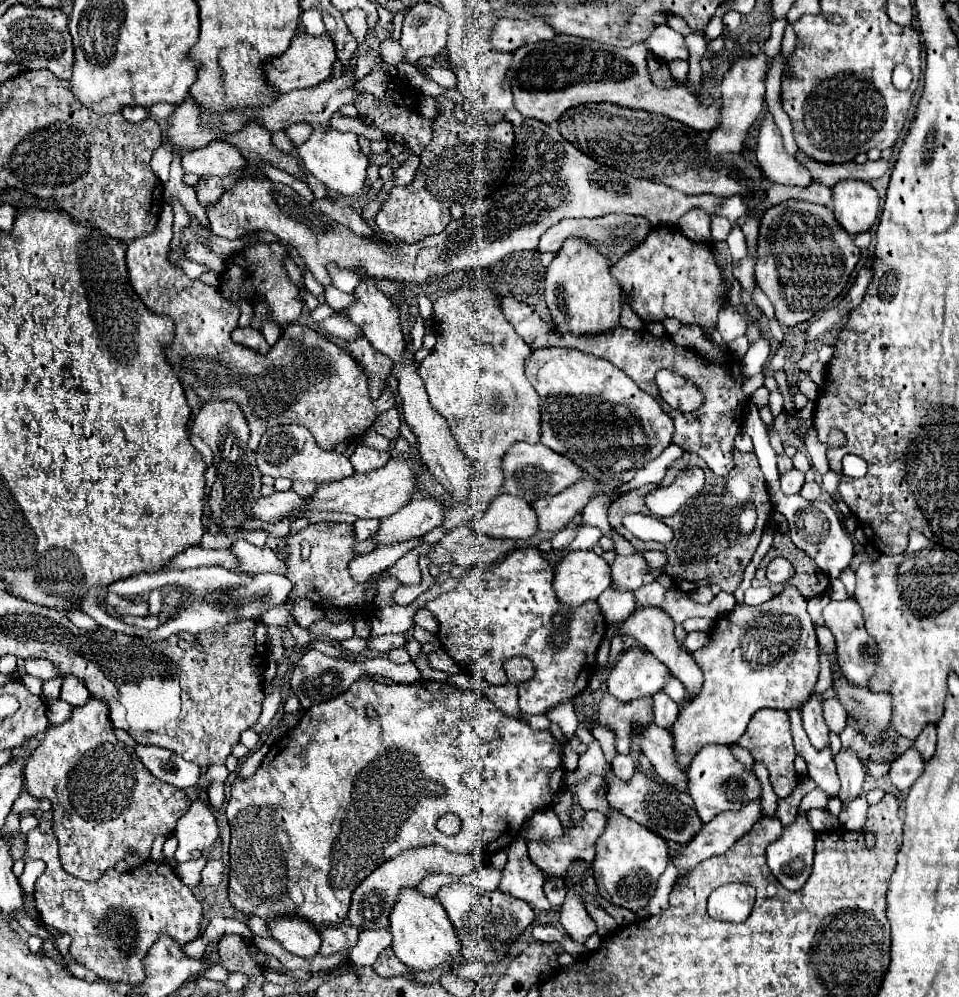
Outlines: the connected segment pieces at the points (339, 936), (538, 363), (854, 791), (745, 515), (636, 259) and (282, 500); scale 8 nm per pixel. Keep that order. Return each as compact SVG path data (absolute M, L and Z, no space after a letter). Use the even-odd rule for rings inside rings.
M334 925L334 927L322 927L322 947L320 955L328 957L344 949L352 949L358 943L358 929L354 925Z
M536 349L526 357L526 377L540 395L542 437L540 443L566 455L590 477L594 475L608 487L618 487L634 477L636 471L654 461L670 443L674 423L662 411L658 401L638 389L618 367L606 359L586 355L578 349Z
M842 749L834 755L834 763L842 781L842 789L840 789L840 801L842 803L850 803L852 799L856 799L862 793L862 783L864 783L864 765L858 759L858 755L850 749Z
M752 501L742 507L742 513L738 515L736 525L738 525L738 533L742 533L742 535L748 535L748 533L754 531L754 525L756 525L756 505Z
M674 225L654 227L642 245L626 253L626 257L612 267L612 273L620 287L630 291L630 307L642 321L664 321L666 317L676 317L684 325L714 329L718 313L728 299L728 287L714 259L712 245L690 241Z
M286 491L286 493L274 493L270 497L260 497L256 499L256 503L248 509L244 509L246 517L252 519L260 519L264 523L276 523L280 519L280 515L290 513L290 509L296 509L298 505L302 505L302 497L298 497L294 491Z

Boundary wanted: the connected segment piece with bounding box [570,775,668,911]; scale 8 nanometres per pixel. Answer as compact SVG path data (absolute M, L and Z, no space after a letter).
M592 775L586 781L570 787L570 791L574 793L582 808L596 809L606 815L606 829L596 841L596 857L594 857L594 875L598 881L598 893L616 907L640 911L654 895L658 877L664 873L668 865L668 843L650 829L616 813L606 803L606 797L598 795L600 781L602 777Z

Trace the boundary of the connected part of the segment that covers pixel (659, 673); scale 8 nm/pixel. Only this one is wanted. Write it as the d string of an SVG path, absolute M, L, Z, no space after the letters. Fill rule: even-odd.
M640 647L626 651L606 679L608 693L622 703L650 697L664 687L670 671Z

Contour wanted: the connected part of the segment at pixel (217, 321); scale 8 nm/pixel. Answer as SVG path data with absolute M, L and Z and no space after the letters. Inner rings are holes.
M166 205L160 213L160 229L158 233L144 235L128 245L126 251L126 261L128 261L128 273L134 285L134 291L142 297L142 301L160 315L170 315L176 321L176 335L174 341L168 345L168 361L176 369L180 381L184 385L192 385L196 395L202 401L212 401L212 399L232 399L238 401L240 409L246 413L248 425L250 425L250 439L248 447L250 451L258 449L260 437L266 433L266 429L282 423L298 423L304 425L316 439L316 443L332 451L338 443L344 443L350 439L358 439L360 435L366 433L366 429L374 423L374 419L382 413L388 411L390 407L396 405L396 395L390 393L388 389L380 395L380 399L370 399L368 395L368 377L362 373L362 367L346 353L342 347L326 339L324 335L308 329L306 325L292 323L282 331L282 337L278 343L266 353L260 355L250 347L238 345L232 341L230 333L238 327L238 317L240 311L238 307L224 299L222 293L212 287L202 283L200 279L190 279L184 275L184 271L168 261L168 245L172 239L172 209ZM312 357L312 371L306 365L306 359Z

